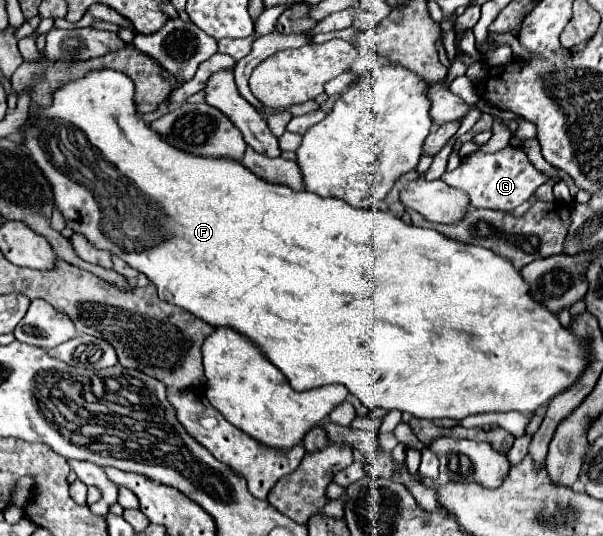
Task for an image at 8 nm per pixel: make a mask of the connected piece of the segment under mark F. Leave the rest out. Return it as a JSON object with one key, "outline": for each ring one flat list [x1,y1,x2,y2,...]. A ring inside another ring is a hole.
{"outline":[[109,68,91,70,83,78,61,84,53,92,51,106,33,106,35,112,31,112,29,120,19,128,23,138,21,146,29,152,29,158,37,164,37,168,41,168,43,176,49,178,55,210,63,214,65,226,77,234,83,234,89,244,117,254,131,268,143,272,155,284,161,300,191,312,213,328,231,328,251,340,263,352,263,356,283,372,293,390,303,392,325,384,343,384,369,411,383,408,409,412,425,420,463,420,465,416,479,412,517,410,521,414,531,414,555,394,573,386,579,374,585,370,585,344,577,340,573,332,563,328,555,314,541,308,541,304,537,304,527,294,527,282,521,278,521,274,513,268,509,260,493,254,487,248,469,246,447,238,437,230,405,224,391,212,353,208,339,198,321,198,307,190,293,192,291,188,285,188,285,184,269,184,267,180,261,180,259,176,249,172,249,168,235,160,193,156,189,152,181,152,179,148,169,146,169,142,165,142,161,134,153,132,151,126,143,122,143,116,137,112,133,92,135,84,123,72,115,72]]}

